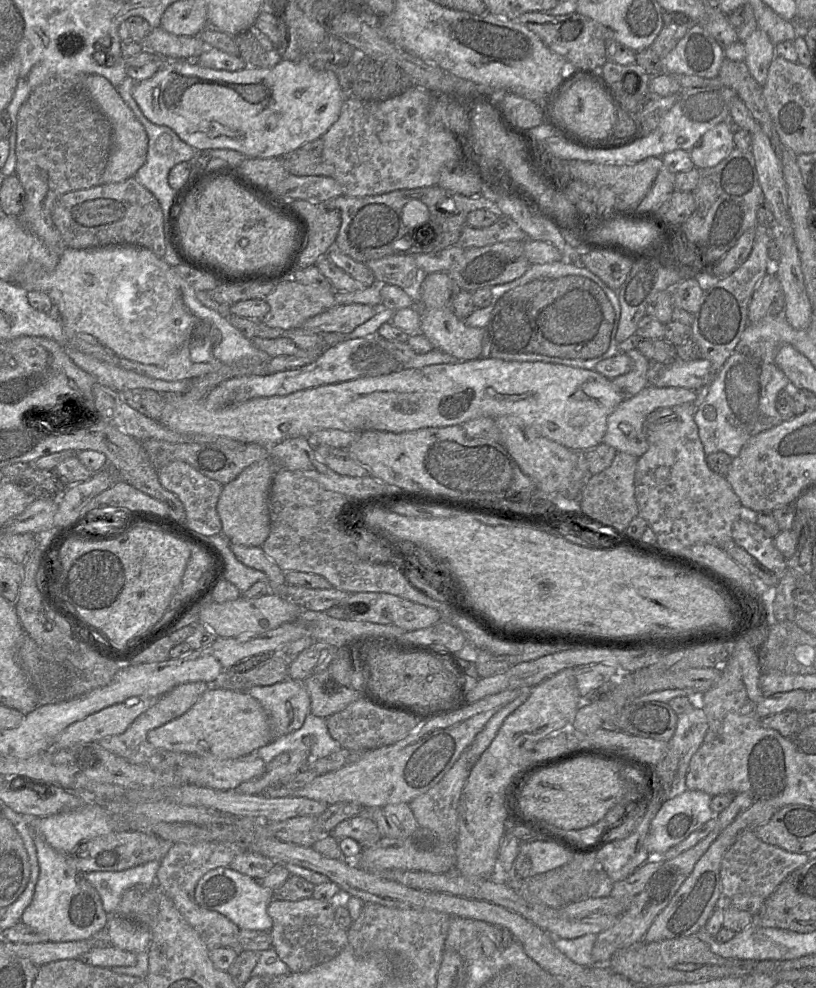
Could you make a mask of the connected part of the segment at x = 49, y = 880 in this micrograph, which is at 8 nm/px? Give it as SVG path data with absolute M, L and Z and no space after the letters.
M35 835L39 877L31 903L20 921L46 937L46 942L64 943L90 939L102 930L110 915L103 909L97 890L78 872L64 854L53 849L41 836Z

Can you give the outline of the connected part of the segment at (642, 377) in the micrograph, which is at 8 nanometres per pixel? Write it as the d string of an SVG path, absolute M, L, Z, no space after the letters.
M637 348L624 354L631 359L632 369L624 375L611 379L611 383L623 400L627 400L649 385L651 362Z

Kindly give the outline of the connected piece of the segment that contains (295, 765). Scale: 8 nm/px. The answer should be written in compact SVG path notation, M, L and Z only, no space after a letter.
M307 737L297 749L283 752L266 764L262 775L240 784L236 790L250 795L260 795L266 788L278 785L282 779L292 777L309 762L313 737Z

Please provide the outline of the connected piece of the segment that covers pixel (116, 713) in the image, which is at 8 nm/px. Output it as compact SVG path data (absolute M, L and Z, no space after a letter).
M143 697L114 704L74 722L54 739L53 749L67 748L78 743L98 742L106 736L121 734L158 699Z

